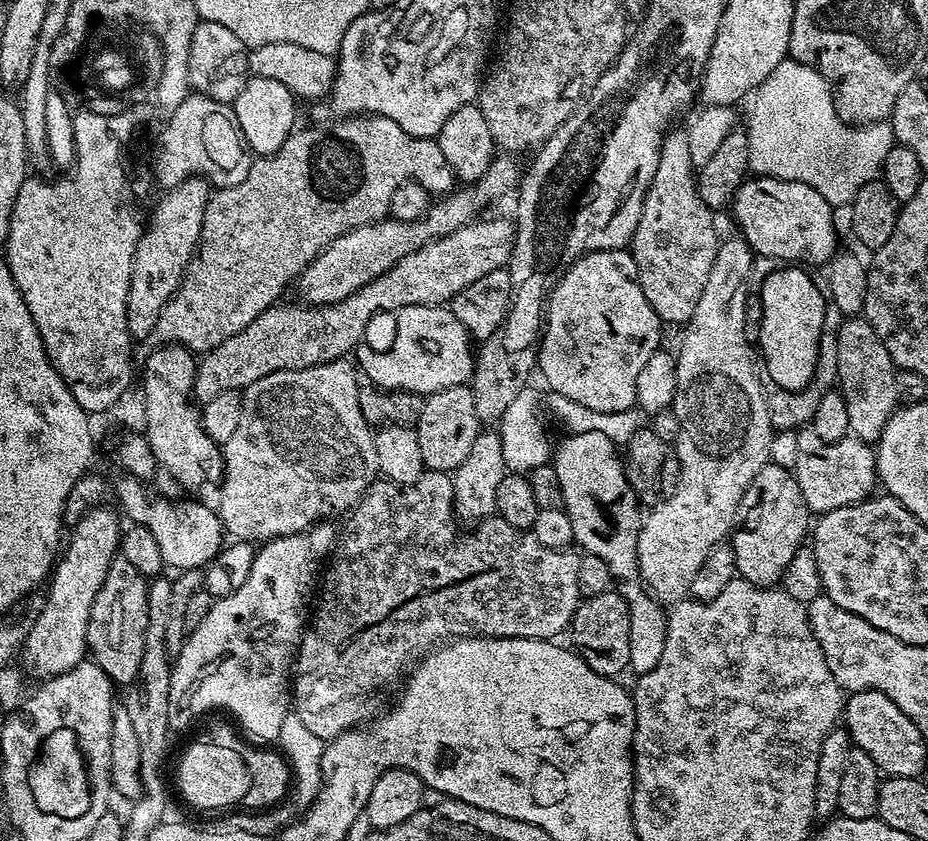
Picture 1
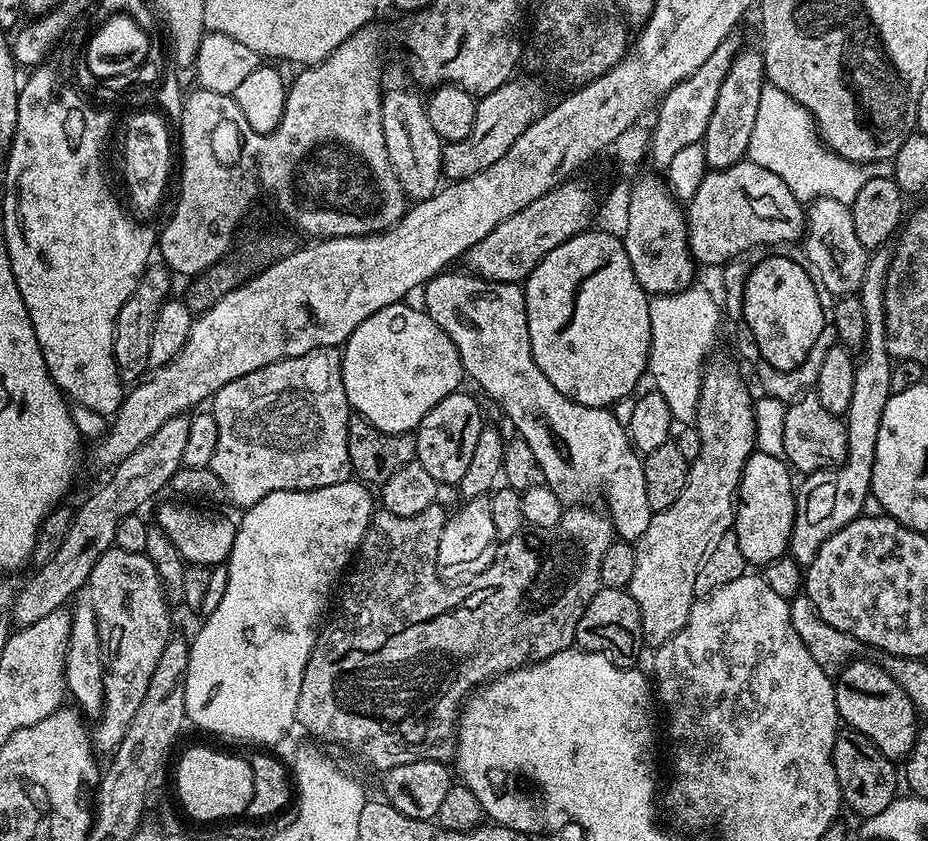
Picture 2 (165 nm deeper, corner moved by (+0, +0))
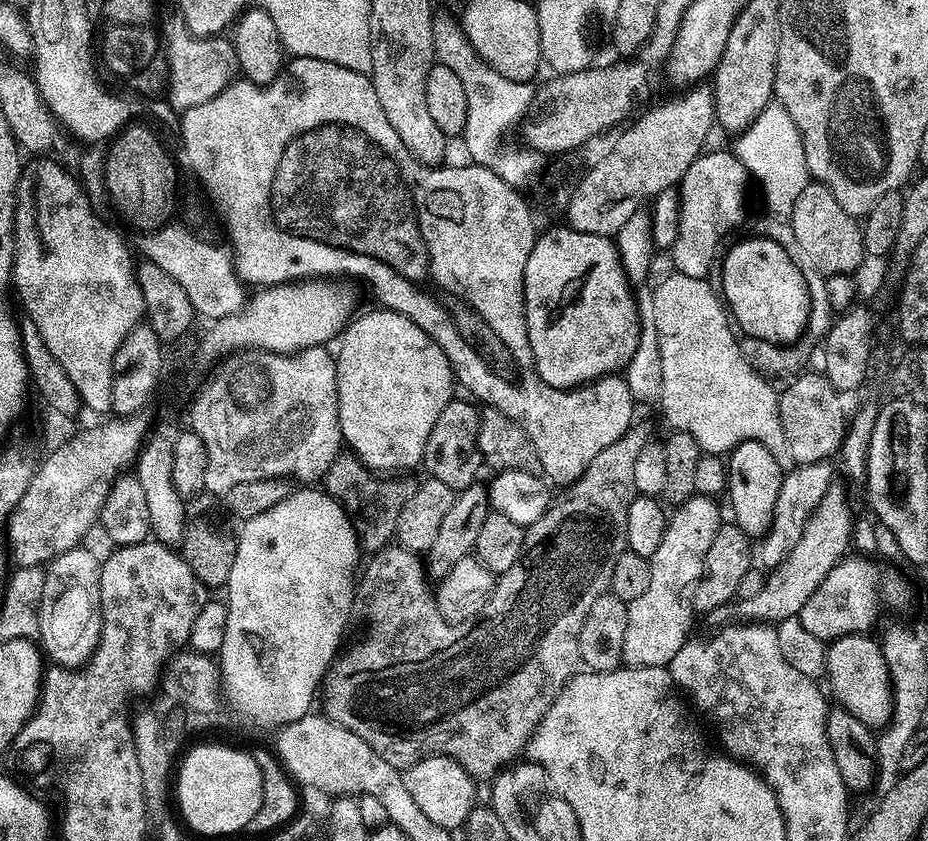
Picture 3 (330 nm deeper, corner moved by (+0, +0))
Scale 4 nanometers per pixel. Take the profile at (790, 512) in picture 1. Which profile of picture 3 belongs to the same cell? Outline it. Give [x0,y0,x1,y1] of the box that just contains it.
[726,441,785,538]

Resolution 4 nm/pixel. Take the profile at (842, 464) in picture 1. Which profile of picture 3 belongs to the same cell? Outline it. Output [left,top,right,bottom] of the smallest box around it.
[779,371,846,464]

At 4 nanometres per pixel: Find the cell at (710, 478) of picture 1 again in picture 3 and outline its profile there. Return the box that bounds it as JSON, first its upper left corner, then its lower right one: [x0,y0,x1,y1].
[622,494,722,668]

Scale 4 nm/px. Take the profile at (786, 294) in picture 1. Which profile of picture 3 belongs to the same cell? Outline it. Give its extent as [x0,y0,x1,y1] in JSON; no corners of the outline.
[718,234,810,346]

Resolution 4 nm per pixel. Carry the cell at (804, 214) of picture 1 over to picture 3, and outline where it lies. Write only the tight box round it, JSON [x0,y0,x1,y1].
[670,151,750,279]

